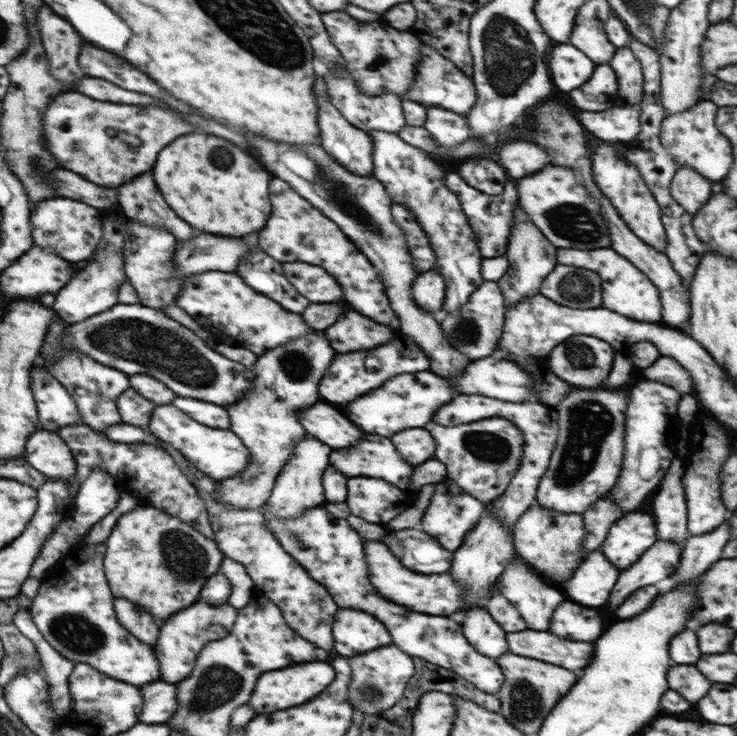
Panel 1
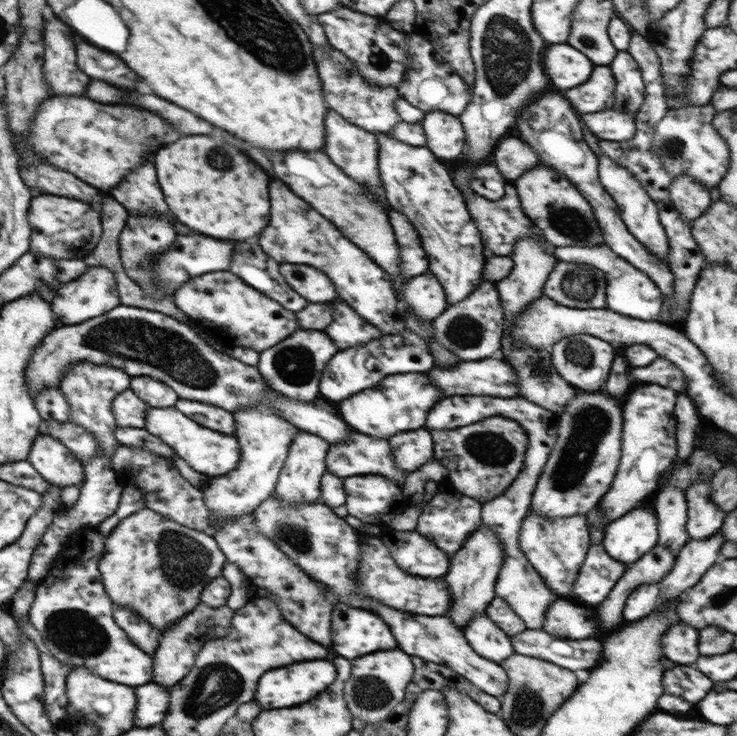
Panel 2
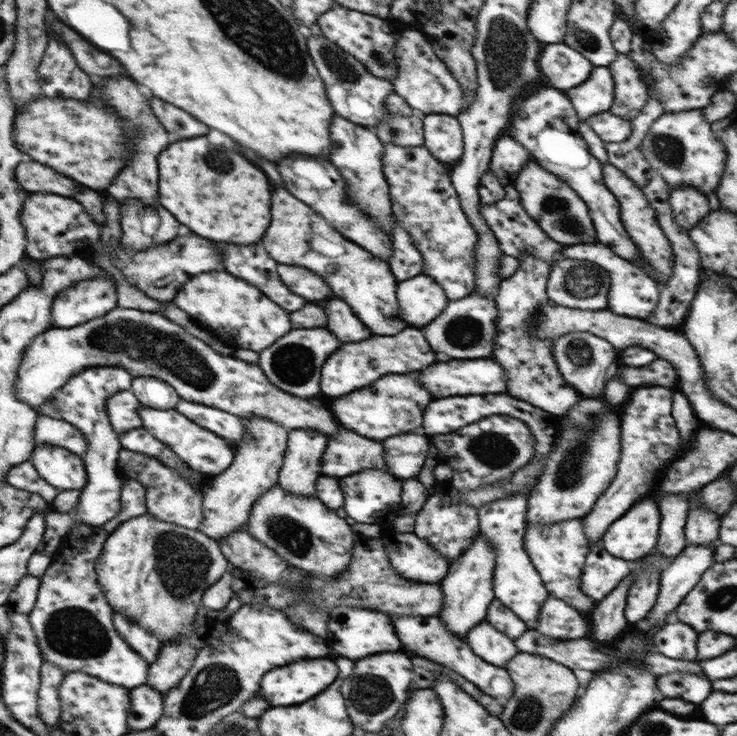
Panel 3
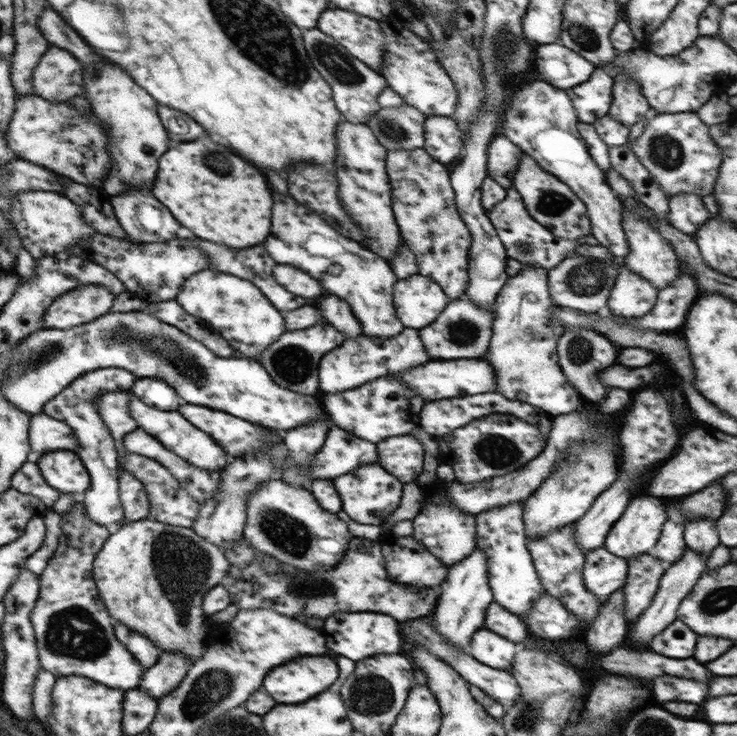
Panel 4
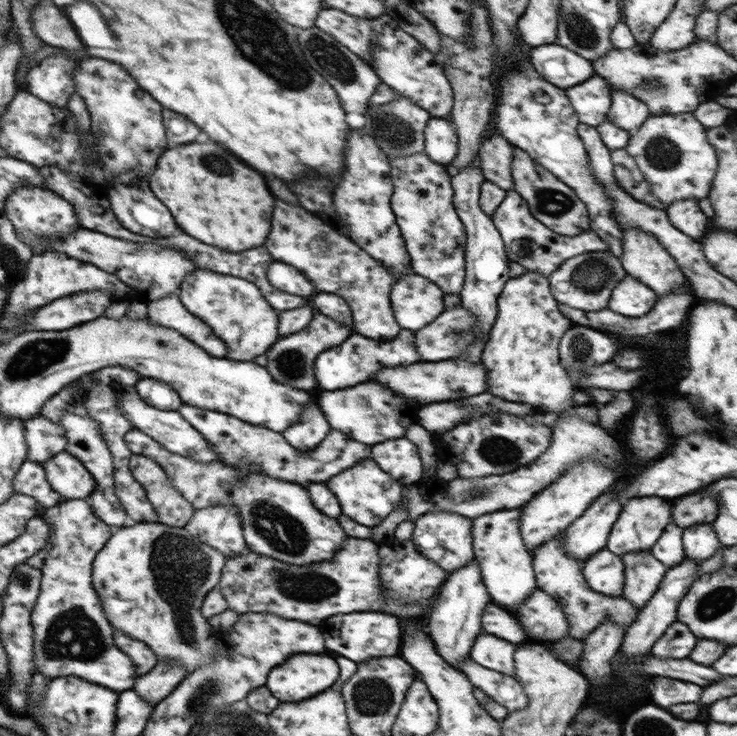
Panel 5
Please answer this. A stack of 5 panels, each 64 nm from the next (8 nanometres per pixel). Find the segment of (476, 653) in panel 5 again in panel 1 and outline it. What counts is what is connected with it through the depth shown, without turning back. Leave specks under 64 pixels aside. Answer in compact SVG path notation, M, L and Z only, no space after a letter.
M484 606L464 611L464 621L461 626L468 642L484 656L496 660L500 655L510 652L506 646L507 632L494 622L494 618L484 610Z

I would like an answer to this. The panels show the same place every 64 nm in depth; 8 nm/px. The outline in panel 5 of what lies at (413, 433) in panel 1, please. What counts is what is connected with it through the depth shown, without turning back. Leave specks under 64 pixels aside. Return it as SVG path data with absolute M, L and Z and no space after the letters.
M394 438L372 446L372 458L400 484L412 484L422 476L420 452L416 444L406 438Z

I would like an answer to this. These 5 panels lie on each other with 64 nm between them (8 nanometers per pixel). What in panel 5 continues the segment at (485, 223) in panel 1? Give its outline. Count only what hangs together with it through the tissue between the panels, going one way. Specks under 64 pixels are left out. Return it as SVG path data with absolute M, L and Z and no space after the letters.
M513 188L507 191L504 200L492 213L492 223L501 235L505 244L509 261L521 264L528 271L536 271L550 276L564 261L588 252L608 251L608 243L604 243L592 230L585 231L576 237L557 234L541 224L530 212L526 200Z

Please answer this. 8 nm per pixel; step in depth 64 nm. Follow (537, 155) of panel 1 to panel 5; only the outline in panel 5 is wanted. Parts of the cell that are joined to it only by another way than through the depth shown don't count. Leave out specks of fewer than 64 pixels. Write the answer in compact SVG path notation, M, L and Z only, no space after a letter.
M497 133L482 141L479 148L478 157L482 161L480 167L485 180L505 191L509 191L514 186L511 175L514 148L513 144Z

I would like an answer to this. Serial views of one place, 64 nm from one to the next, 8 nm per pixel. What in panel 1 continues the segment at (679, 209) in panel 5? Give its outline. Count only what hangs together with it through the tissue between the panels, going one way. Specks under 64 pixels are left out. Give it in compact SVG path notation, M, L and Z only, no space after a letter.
M680 167L674 175L670 192L672 197L694 216L710 199L712 185L710 180L704 178L694 168Z

